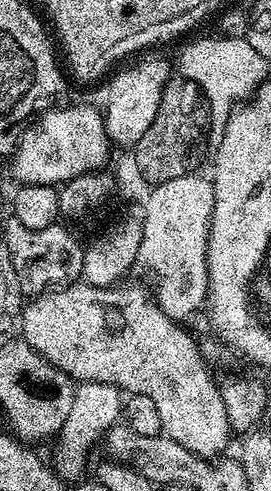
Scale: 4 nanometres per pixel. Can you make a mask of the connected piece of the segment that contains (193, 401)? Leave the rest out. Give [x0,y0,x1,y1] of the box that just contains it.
[20,283,232,459]

